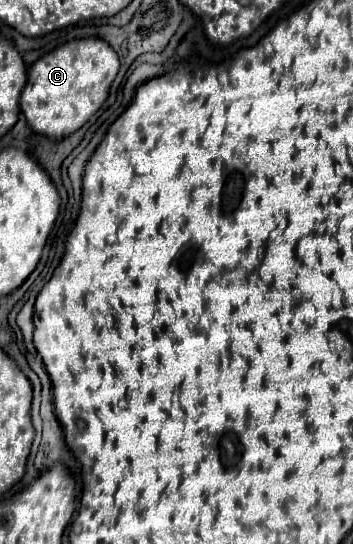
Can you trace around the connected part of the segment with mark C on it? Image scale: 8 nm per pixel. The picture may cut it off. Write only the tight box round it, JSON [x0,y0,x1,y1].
[20,38,118,140]

